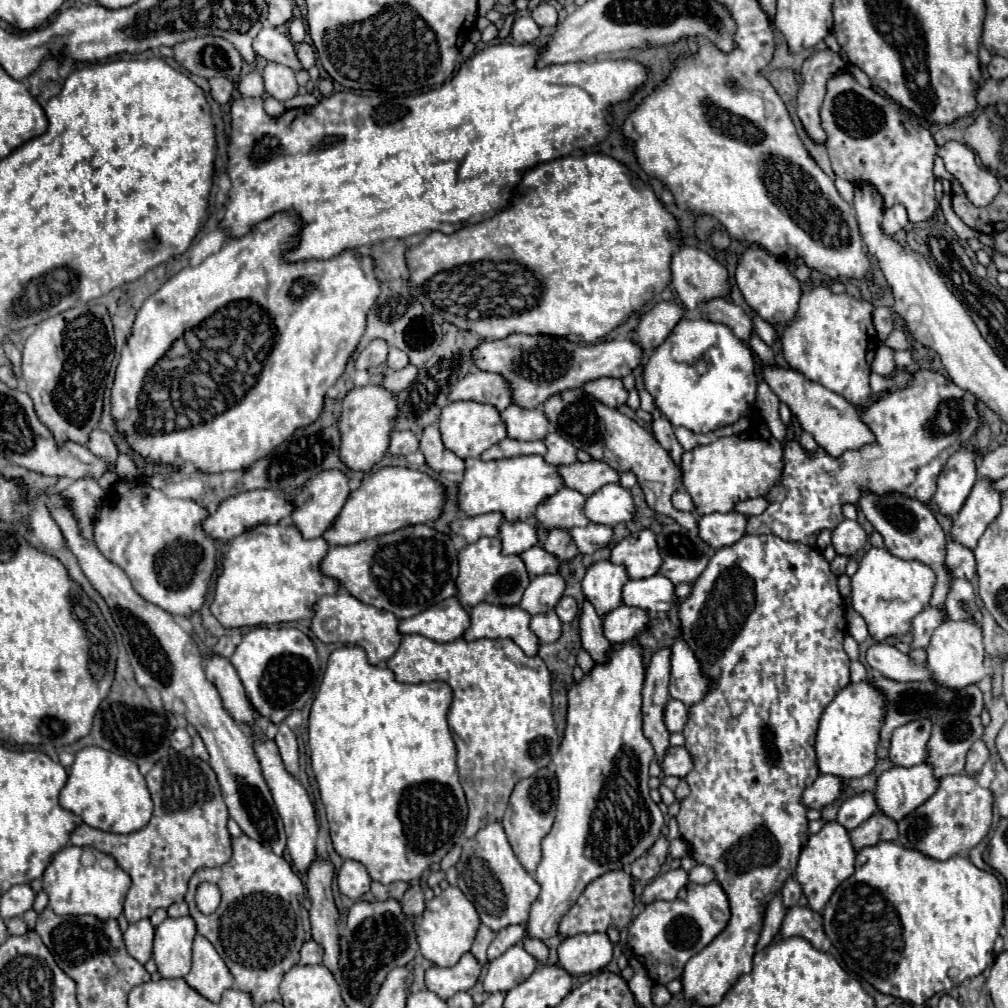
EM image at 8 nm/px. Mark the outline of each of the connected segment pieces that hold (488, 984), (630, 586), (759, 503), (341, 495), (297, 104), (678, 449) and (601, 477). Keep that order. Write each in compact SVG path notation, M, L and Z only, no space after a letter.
M514 944L512 948L508 948L508 952L488 964L488 978L484 976L482 980L484 990L488 994L508 992L520 982L524 982L536 970L536 966L538 962L524 950L524 946Z
M650 576L644 580L628 580L624 586L624 604L638 606L648 612L668 612L678 604L674 584L666 576Z
M758 496L758 498L752 498L752 500L738 502L734 510L740 512L740 514L746 514L746 516L758 516L758 514L762 514L766 508L768 508L768 498L766 498L766 496Z
M340 470L320 472L312 480L308 480L294 496L294 504L296 504L296 510L292 514L294 526L302 532L304 538L320 538L328 528L332 528L348 496L350 496L350 478L344 472Z
M304 94L304 96L294 96L294 98L290 98L284 106L286 108L306 108L306 106L316 106L318 104L318 98L316 96L312 96L312 94Z
M658 418L658 420L652 422L652 430L654 430L654 436L656 436L656 440L660 442L660 446L670 454L670 458L672 458L672 460L676 462L676 466L678 466L680 460L682 460L684 448L682 448L680 442L676 440L672 424L670 424L666 418Z
M590 460L590 462L574 462L570 466L560 466L560 476L564 478L564 484L568 488L578 490L584 496L590 496L598 492L602 486L610 482L618 482L620 476L614 468L600 460Z

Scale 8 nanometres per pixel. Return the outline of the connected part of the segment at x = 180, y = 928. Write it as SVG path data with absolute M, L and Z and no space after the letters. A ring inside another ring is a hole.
M192 916L166 918L154 934L154 962L162 978L182 978L190 972L196 924Z

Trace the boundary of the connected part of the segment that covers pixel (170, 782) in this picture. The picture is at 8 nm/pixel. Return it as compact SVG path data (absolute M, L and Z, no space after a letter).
M190 750L176 752L152 766L146 774L146 784L152 794L154 814L144 828L132 834L112 834L80 824L70 836L70 844L74 846L90 846L114 856L120 868L132 878L124 902L128 922L138 922L152 916L158 908L184 900L188 880L198 868L222 866L232 856L232 838L226 828L228 810L208 762L194 758Z

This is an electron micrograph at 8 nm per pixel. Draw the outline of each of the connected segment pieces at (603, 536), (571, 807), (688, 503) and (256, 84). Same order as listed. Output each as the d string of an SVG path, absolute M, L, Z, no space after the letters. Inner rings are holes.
M588 524L584 528L572 528L570 534L582 554L594 554L598 548L610 544L614 536L614 528L602 524Z
M626 642L610 650L608 664L596 664L592 672L582 678L582 682L574 682L574 686L568 690L566 732L558 752L552 756L560 786L556 820L548 836L542 840L542 862L536 870L536 880L540 882L542 890L524 924L526 938L548 940L556 936L562 916L568 912L568 908L572 908L580 892L594 878L610 870L630 868L630 864L656 842L664 828L664 816L648 794L648 766L654 760L654 748L642 734L642 684L642 648Z
M684 490L672 494L672 504L674 504L676 510L684 510L684 512L692 512L692 508L694 508L692 498L690 498L688 492L684 492Z
M258 70L248 72L246 76L242 76L240 86L238 86L242 96L262 96L264 94L264 80L262 74Z

